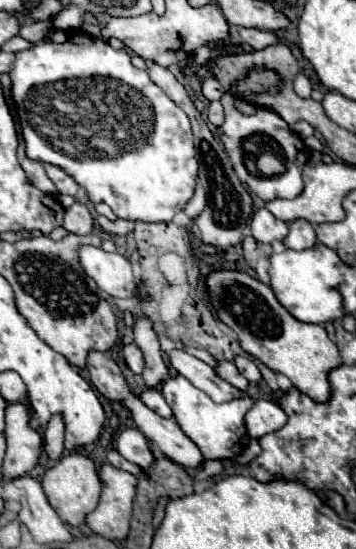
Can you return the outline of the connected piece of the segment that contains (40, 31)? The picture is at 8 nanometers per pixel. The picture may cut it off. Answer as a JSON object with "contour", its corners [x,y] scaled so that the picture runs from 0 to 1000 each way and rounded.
{"contour":[[[115,38],[115,42],[65,42],[53,49],[53,67],[98,78],[115,75],[115,67],[132,67],[143,60],[143,42],[138,38]]]}

